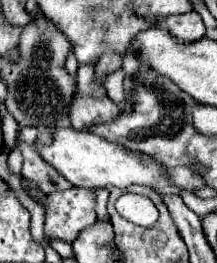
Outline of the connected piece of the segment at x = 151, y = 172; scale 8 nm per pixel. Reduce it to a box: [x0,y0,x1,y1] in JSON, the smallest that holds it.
[33,128,177,194]

